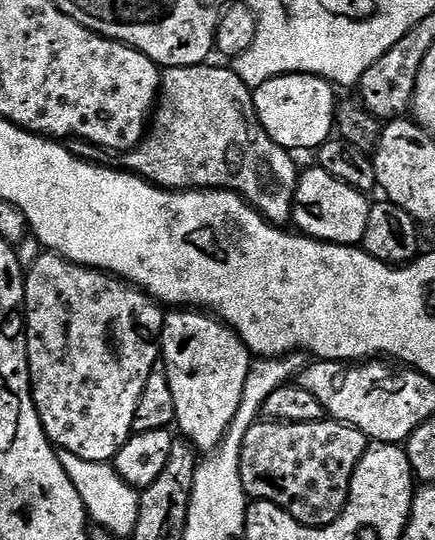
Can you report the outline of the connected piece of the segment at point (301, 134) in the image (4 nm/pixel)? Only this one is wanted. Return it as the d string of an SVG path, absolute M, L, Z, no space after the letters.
M285 73L271 77L253 90L255 110L261 127L281 148L318 150L320 145L332 140L336 128L335 111L337 108L336 86L324 77L312 73Z

